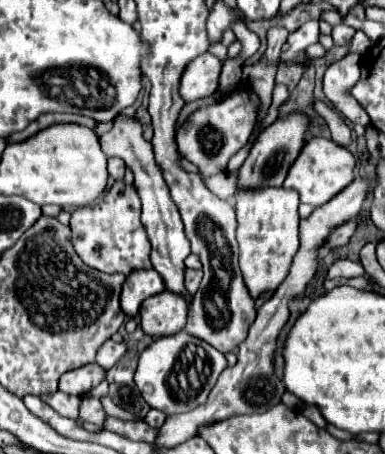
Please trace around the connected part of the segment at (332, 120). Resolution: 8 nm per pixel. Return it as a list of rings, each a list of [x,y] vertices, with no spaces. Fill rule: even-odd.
[[[314,100],[314,110],[326,120],[326,124],[328,124],[328,128],[330,128],[330,132],[332,132],[332,140],[336,142],[336,144],[340,144],[340,146],[348,146],[350,144],[350,136],[352,136],[352,132],[350,132],[350,128],[346,126],[346,122],[344,122],[344,118],[338,114],[338,112],[334,112],[332,108],[328,108],[322,100]]]

